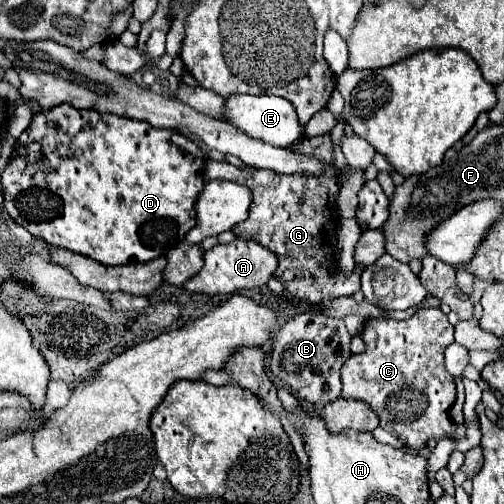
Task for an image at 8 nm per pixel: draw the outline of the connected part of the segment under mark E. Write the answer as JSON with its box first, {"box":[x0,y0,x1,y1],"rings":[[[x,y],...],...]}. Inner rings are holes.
{"box":[224,95,304,147],"rings":[[[234,95],[224,101],[224,121],[234,125],[236,129],[244,131],[246,135],[268,141],[270,145],[280,145],[280,147],[290,147],[294,145],[300,135],[304,135],[304,129],[298,123],[294,105],[282,97],[272,97],[272,95]]]}

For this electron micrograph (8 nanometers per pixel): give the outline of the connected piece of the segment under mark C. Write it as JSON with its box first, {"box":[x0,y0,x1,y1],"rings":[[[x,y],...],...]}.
{"box":[342,307,465,449],"rings":[[[438,307],[420,309],[406,321],[370,319],[366,321],[360,337],[364,339],[364,351],[360,355],[352,355],[342,367],[344,399],[358,399],[368,403],[370,409],[378,415],[380,427],[412,449],[422,449],[430,437],[465,437],[465,426],[452,423],[452,419],[448,417],[448,409],[456,401],[456,385],[454,377],[444,367],[444,349],[454,341],[454,327]]]}

